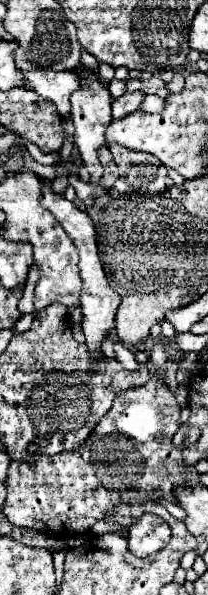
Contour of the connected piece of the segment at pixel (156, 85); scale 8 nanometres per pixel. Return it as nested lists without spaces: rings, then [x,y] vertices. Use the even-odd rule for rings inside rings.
[[[153,74],[149,80],[133,80],[133,78],[129,78],[127,80],[127,90],[129,92],[141,90],[145,94],[157,94],[161,98],[165,98],[169,94],[169,90],[165,88],[165,84],[163,84],[163,80],[161,80],[159,74]]]

